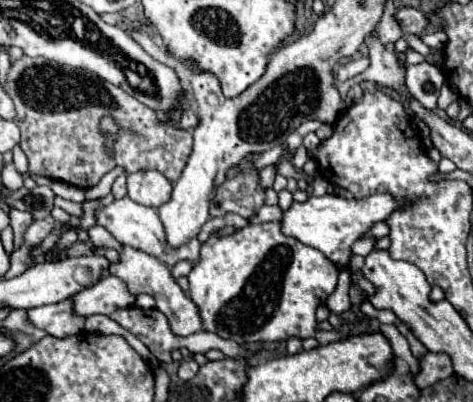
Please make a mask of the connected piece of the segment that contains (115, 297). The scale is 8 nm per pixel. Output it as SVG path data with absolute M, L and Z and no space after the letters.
M107 275L93 287L79 291L71 297L77 315L89 317L95 313L111 315L119 307L133 307L137 297L127 289L127 283L117 275Z

